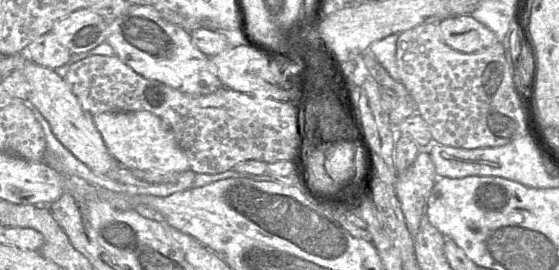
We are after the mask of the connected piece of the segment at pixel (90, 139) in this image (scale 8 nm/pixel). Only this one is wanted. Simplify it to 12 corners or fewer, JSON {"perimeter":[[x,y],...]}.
{"perimeter":[[29,58],[28,101],[93,172],[121,166],[60,74]]}

